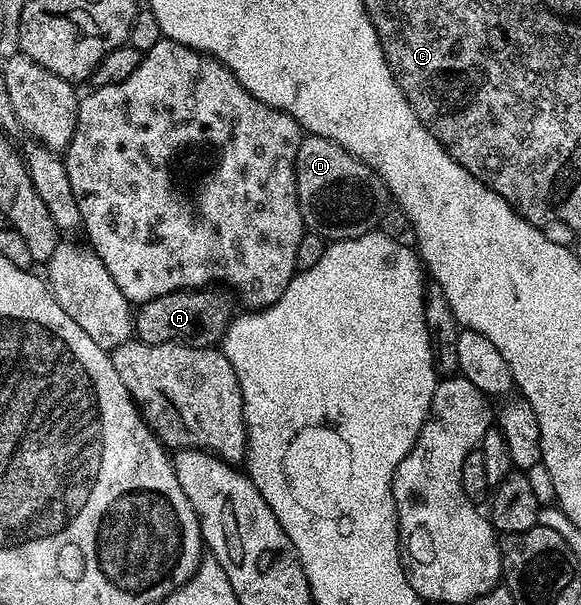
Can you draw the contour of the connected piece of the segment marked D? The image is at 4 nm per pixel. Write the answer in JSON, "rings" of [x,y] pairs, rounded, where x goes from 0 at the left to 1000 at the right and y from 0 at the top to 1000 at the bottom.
{"rings":[[[528,221],[516,230],[508,263],[508,299],[511,301],[511,327],[523,372],[537,385],[570,400],[606,397],[616,390],[627,390],[630,383],[647,382],[656,360],[670,347],[670,319],[666,306],[659,302],[656,293],[630,268],[616,264],[608,253],[566,228]]]}

